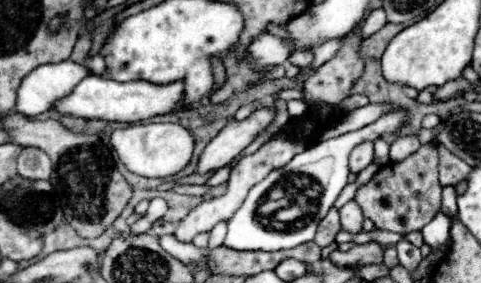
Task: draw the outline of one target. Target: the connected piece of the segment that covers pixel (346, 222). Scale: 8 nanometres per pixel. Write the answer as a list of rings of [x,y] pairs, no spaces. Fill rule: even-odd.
[[[354,200],[348,202],[348,204],[344,204],[340,208],[340,224],[342,224],[342,230],[352,232],[352,234],[358,234],[358,232],[362,232],[362,222],[364,222],[364,214],[362,214],[360,206]]]

